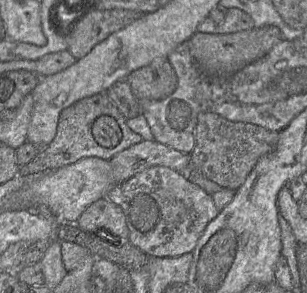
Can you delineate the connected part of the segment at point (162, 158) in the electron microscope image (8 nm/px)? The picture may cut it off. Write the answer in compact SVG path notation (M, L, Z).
M142 140L113 156L109 163L113 183L119 184L152 166L169 167L179 173L191 170L191 156L174 150L155 140Z

